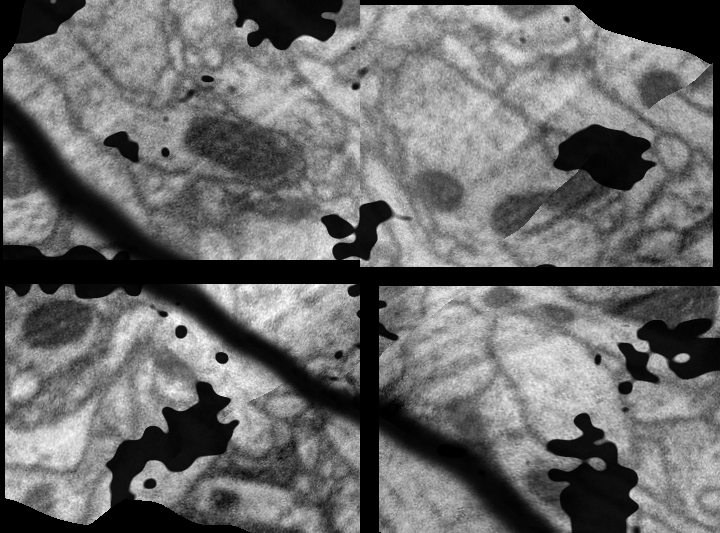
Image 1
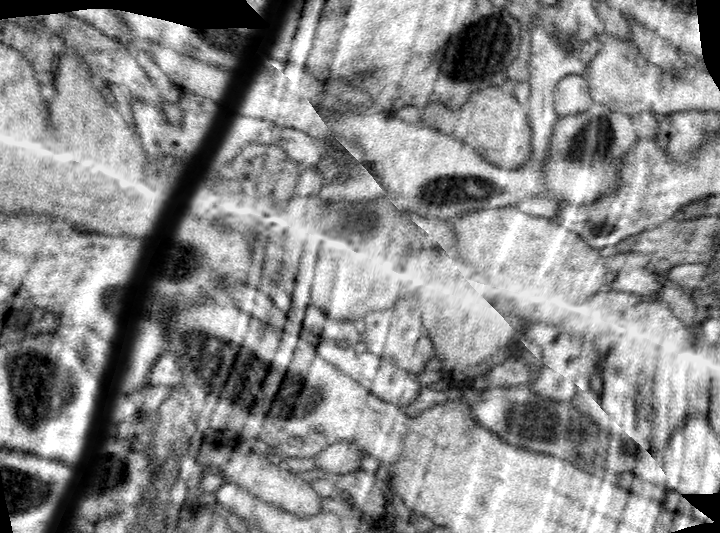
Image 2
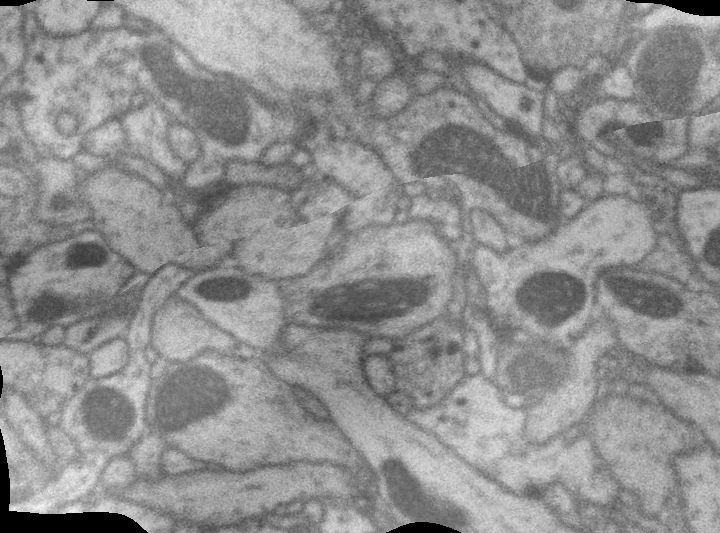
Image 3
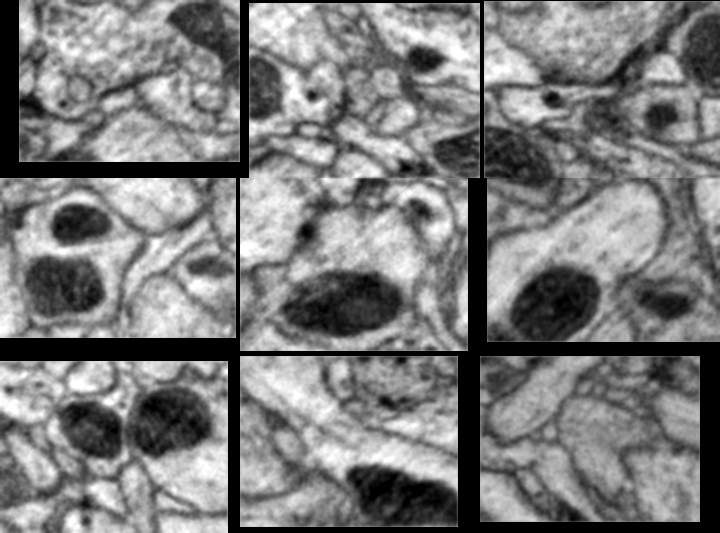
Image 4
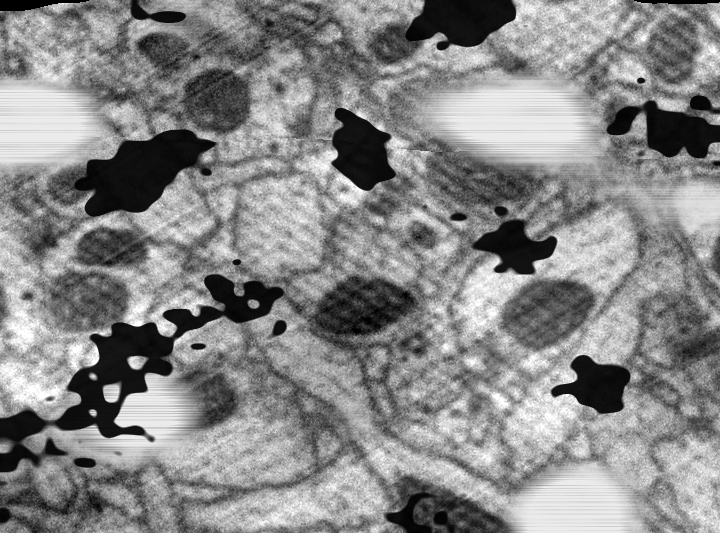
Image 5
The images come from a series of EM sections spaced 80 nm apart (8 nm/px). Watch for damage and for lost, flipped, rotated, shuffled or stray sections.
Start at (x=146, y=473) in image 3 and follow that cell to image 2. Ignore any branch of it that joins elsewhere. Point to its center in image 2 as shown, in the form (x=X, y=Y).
(x=525, y=8)

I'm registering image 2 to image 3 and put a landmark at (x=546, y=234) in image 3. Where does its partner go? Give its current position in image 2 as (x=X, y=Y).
(x=199, y=326)

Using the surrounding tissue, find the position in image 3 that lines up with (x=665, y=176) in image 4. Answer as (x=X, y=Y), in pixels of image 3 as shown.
(x=645, y=187)

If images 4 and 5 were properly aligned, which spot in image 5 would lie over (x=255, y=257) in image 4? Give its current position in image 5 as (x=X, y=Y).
(x=289, y=267)

